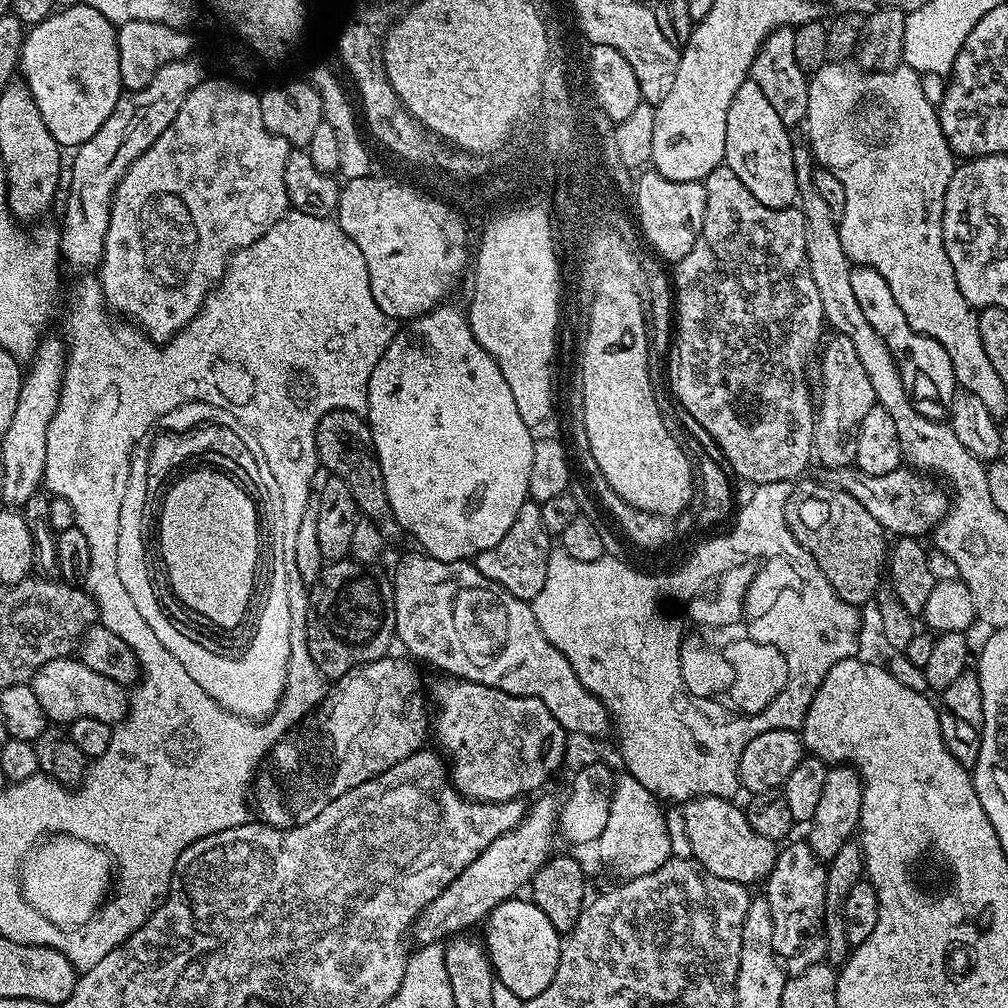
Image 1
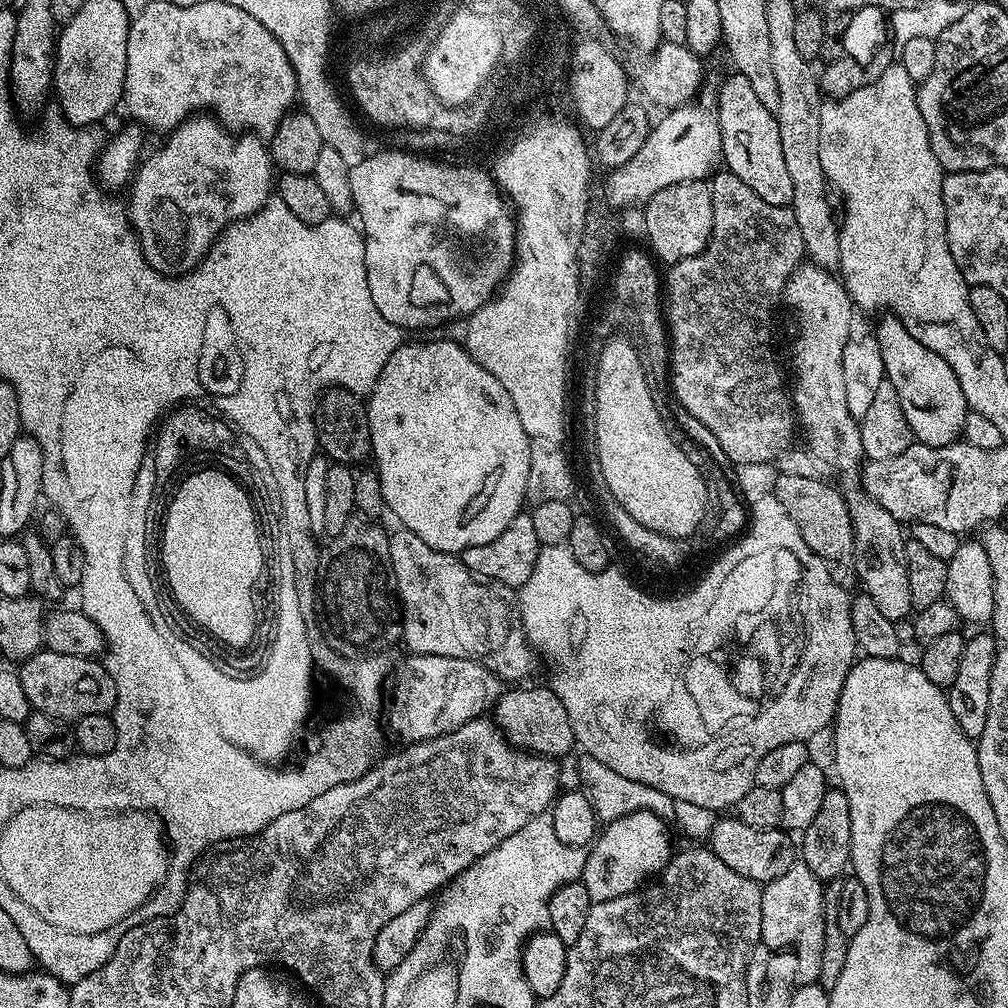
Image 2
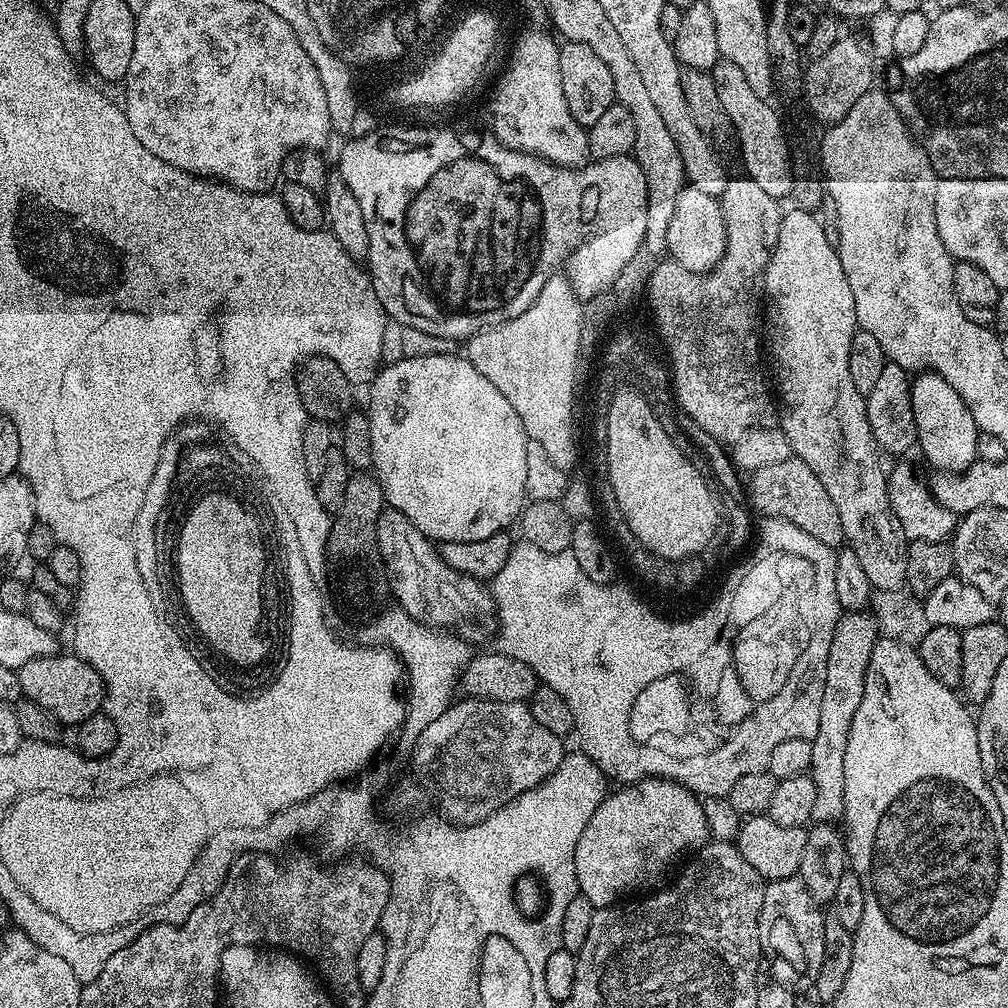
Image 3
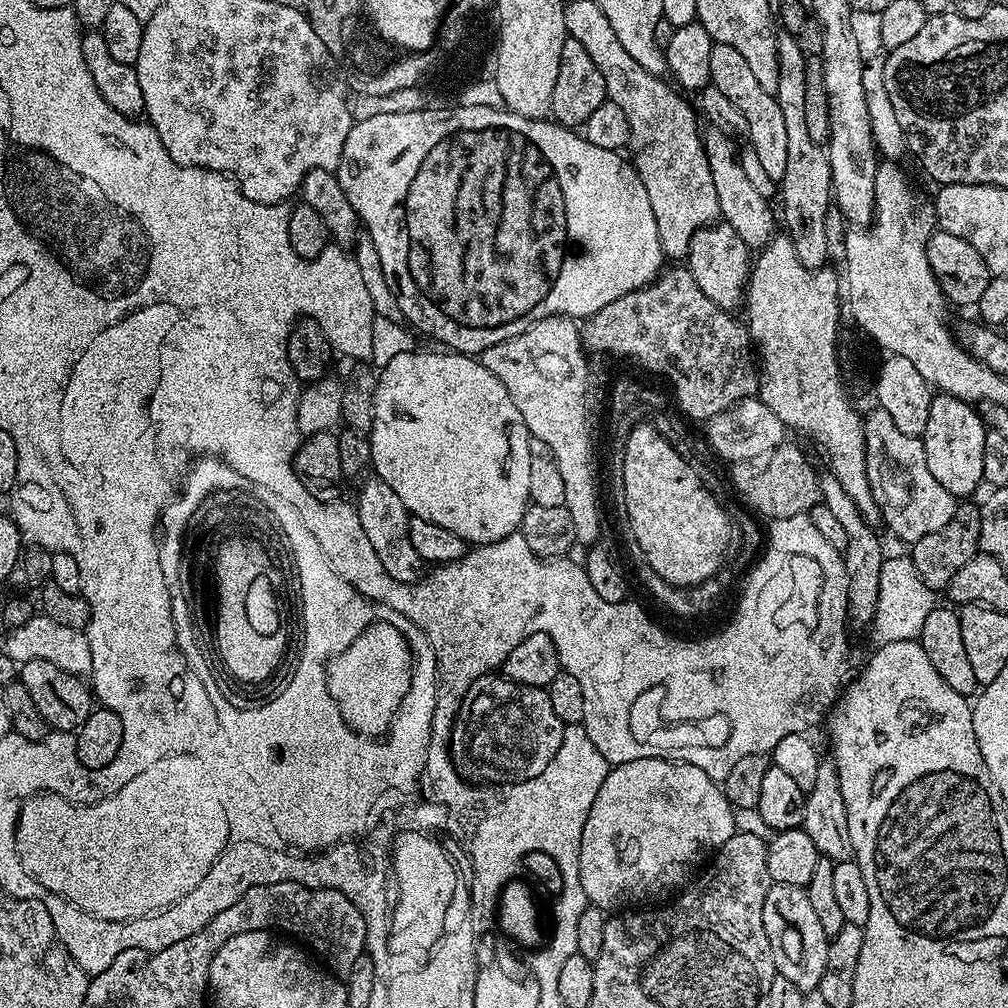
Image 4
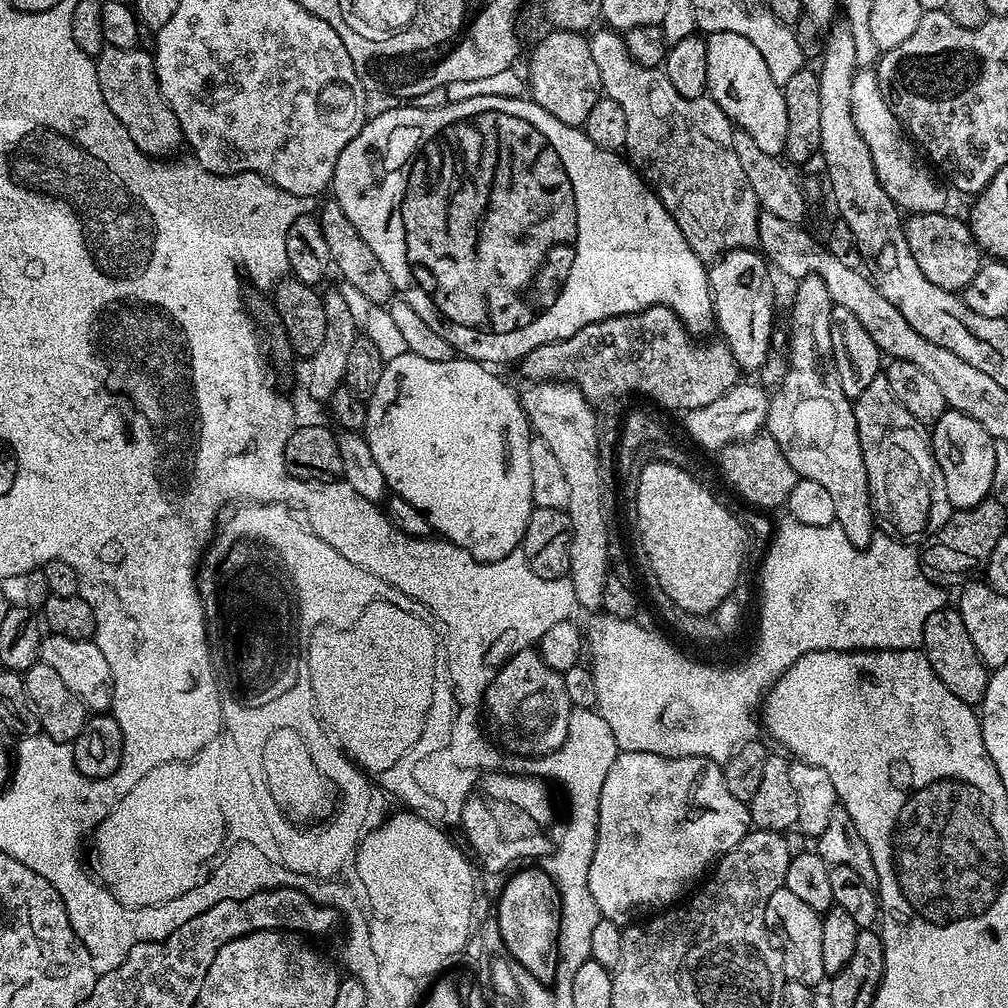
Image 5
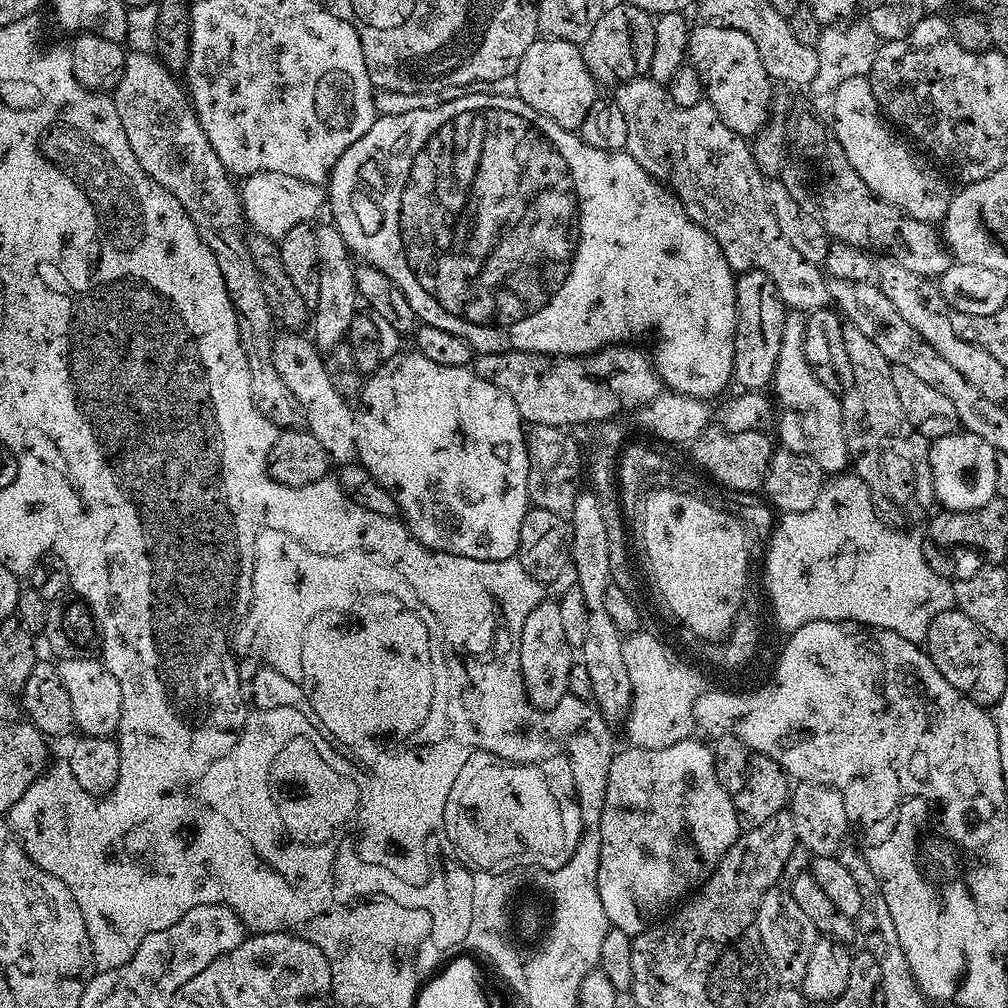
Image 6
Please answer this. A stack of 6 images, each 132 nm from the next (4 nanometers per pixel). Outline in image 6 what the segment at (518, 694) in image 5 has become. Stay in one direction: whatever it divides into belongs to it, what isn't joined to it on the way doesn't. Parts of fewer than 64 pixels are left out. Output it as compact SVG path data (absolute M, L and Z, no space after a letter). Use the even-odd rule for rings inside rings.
M544 598L540 604L534 606L532 616L528 617L527 628L524 629L522 649L524 688L527 690L528 700L536 708L553 708L563 696L569 695L570 681L574 675L574 649L566 642L566 633L562 630L559 599Z

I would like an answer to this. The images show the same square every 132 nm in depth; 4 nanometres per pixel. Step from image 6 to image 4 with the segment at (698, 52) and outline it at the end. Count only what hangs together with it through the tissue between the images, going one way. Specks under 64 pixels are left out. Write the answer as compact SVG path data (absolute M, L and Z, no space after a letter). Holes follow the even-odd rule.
M713 43L710 74L711 87L722 90L722 94L726 94L726 98L730 98L730 102L734 102L734 106L738 106L738 111L746 118L748 127L746 140L754 150L754 154L758 154L758 163L766 170L766 174L770 174L772 180L779 182L786 174L786 125L775 96L762 90L762 86L754 79L746 58L742 58L742 54L734 50L734 46Z

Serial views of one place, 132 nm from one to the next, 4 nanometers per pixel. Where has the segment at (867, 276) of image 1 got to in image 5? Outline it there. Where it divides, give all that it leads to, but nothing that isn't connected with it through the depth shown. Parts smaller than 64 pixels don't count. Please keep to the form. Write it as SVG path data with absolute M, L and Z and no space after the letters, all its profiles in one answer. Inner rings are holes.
M946 410L931 425L932 452L936 456L938 466L942 470L942 478L946 478L946 494L950 498L953 509L973 508L989 499L994 482L994 446L992 439L984 427L974 418L961 412Z

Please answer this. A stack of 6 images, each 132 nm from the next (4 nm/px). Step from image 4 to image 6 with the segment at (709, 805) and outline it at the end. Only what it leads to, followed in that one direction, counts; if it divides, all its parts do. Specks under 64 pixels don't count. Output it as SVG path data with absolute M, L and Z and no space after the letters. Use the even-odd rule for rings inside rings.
M689 738L674 746L666 746L666 750L646 750L631 746L617 751L610 762L610 774L603 791L604 805L602 822L600 823L600 865L598 866L598 894L602 898L602 910L606 910L609 925L622 930L627 936L634 937L649 927L648 916L656 916L668 907L679 905L689 894L695 893L700 885L705 884L710 874L718 866L718 862L734 846L734 842L741 834L740 820L736 817L736 801L733 793L722 790L722 782L718 782L716 773L716 758L711 747L699 744L696 738Z

